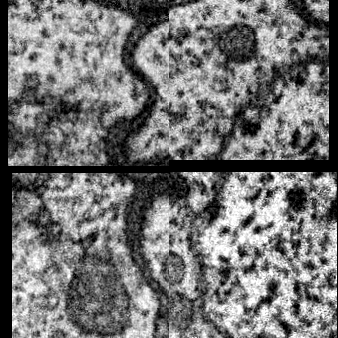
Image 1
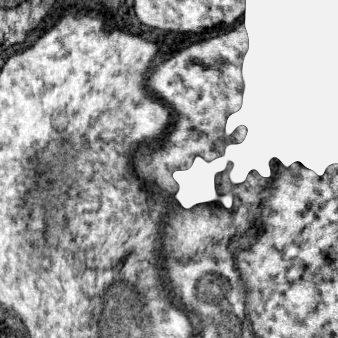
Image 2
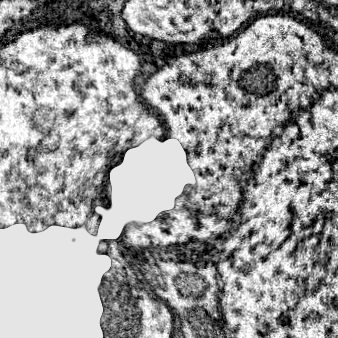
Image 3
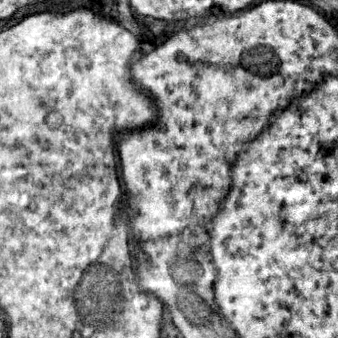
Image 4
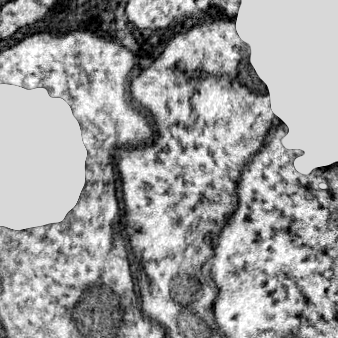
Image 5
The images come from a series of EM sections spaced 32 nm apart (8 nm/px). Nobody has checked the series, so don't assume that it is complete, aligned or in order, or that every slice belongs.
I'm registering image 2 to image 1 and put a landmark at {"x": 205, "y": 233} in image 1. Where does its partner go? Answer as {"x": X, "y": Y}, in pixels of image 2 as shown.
{"x": 252, "y": 251}

